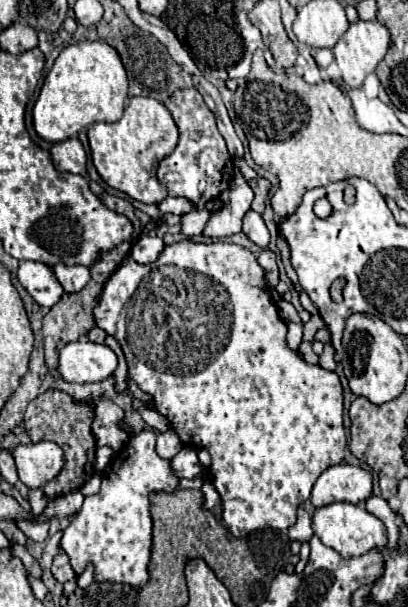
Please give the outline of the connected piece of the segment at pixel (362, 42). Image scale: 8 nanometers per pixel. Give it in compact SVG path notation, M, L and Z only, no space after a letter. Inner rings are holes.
M378 21L350 23L348 33L338 41L334 51L342 79L352 89L362 87L364 79L374 73L390 47L390 31Z

